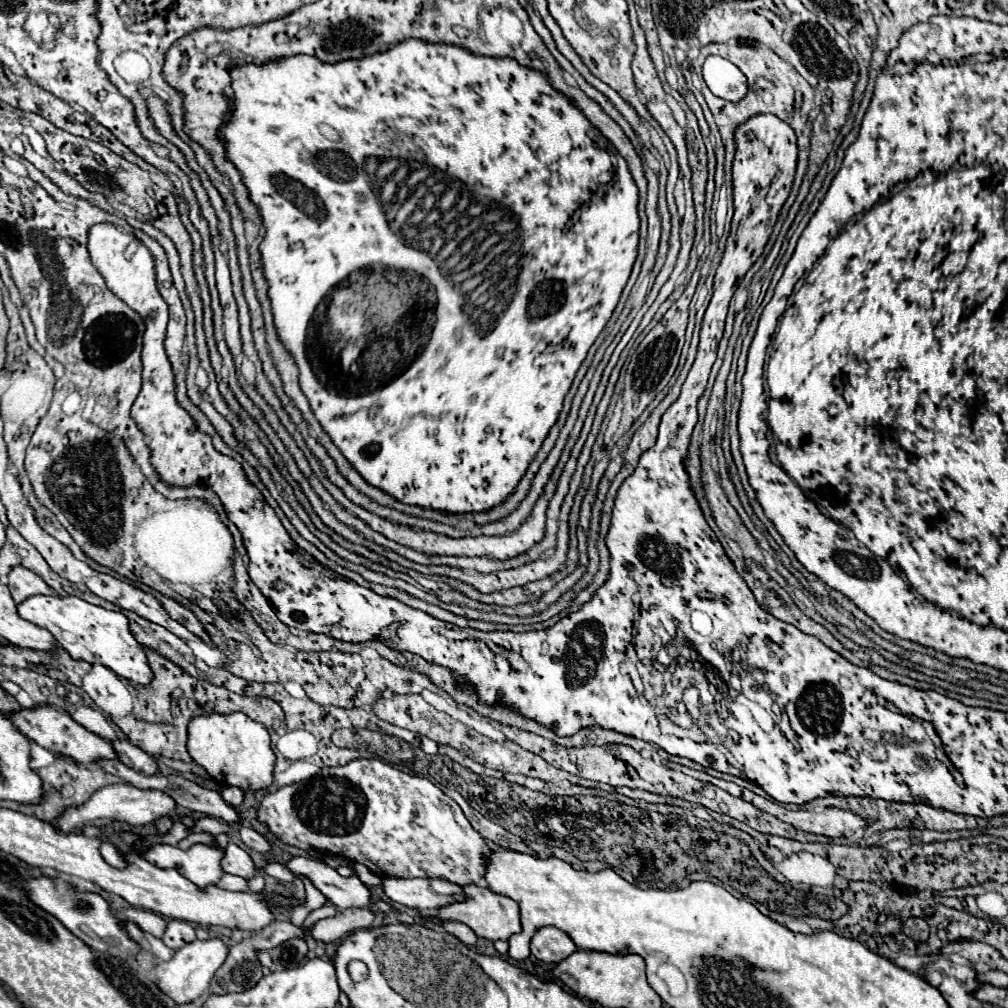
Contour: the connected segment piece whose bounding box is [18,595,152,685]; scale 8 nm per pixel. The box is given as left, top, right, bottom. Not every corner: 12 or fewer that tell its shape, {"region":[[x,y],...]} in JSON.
{"region":[[34,595],[22,619],[72,659],[136,685],[152,681],[144,647],[118,611]]}

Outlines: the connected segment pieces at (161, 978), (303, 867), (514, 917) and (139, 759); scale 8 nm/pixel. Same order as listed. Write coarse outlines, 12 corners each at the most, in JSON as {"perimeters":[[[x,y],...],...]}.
{"perimeters":[[[218,937],[180,947],[156,965],[158,987],[196,1001],[226,961]],[[292,857],[282,865],[338,911],[368,907],[356,873],[342,877],[324,861]],[[466,885],[464,903],[438,907],[438,921],[498,941],[520,933],[518,905]],[[114,741],[118,759],[126,767],[156,775],[156,761],[130,741]]]}

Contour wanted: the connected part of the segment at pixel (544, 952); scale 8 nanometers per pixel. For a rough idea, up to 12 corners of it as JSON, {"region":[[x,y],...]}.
{"region":[[556,927],[538,929],[530,941],[542,963],[560,963],[576,949]]}

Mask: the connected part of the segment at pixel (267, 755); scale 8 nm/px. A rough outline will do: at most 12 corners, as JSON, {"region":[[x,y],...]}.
{"region":[[244,713],[194,717],[188,753],[220,785],[272,785],[276,757]]}

